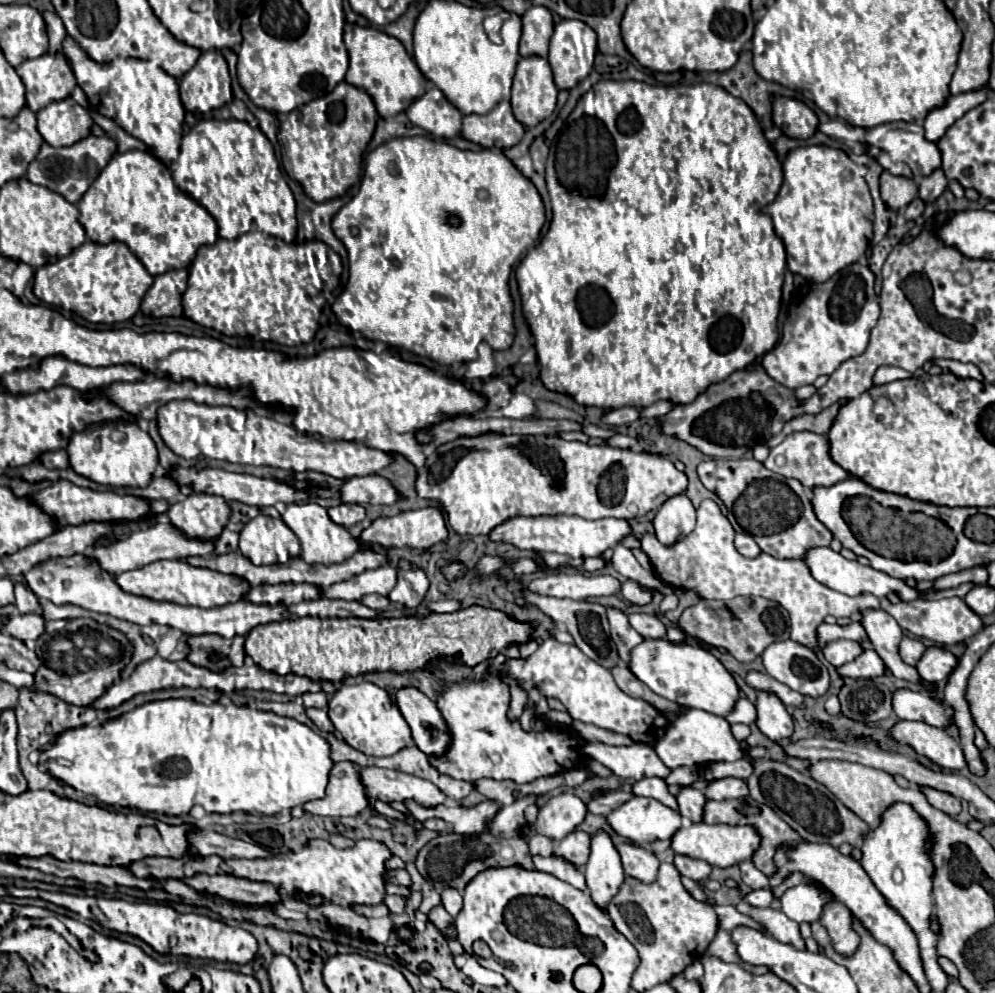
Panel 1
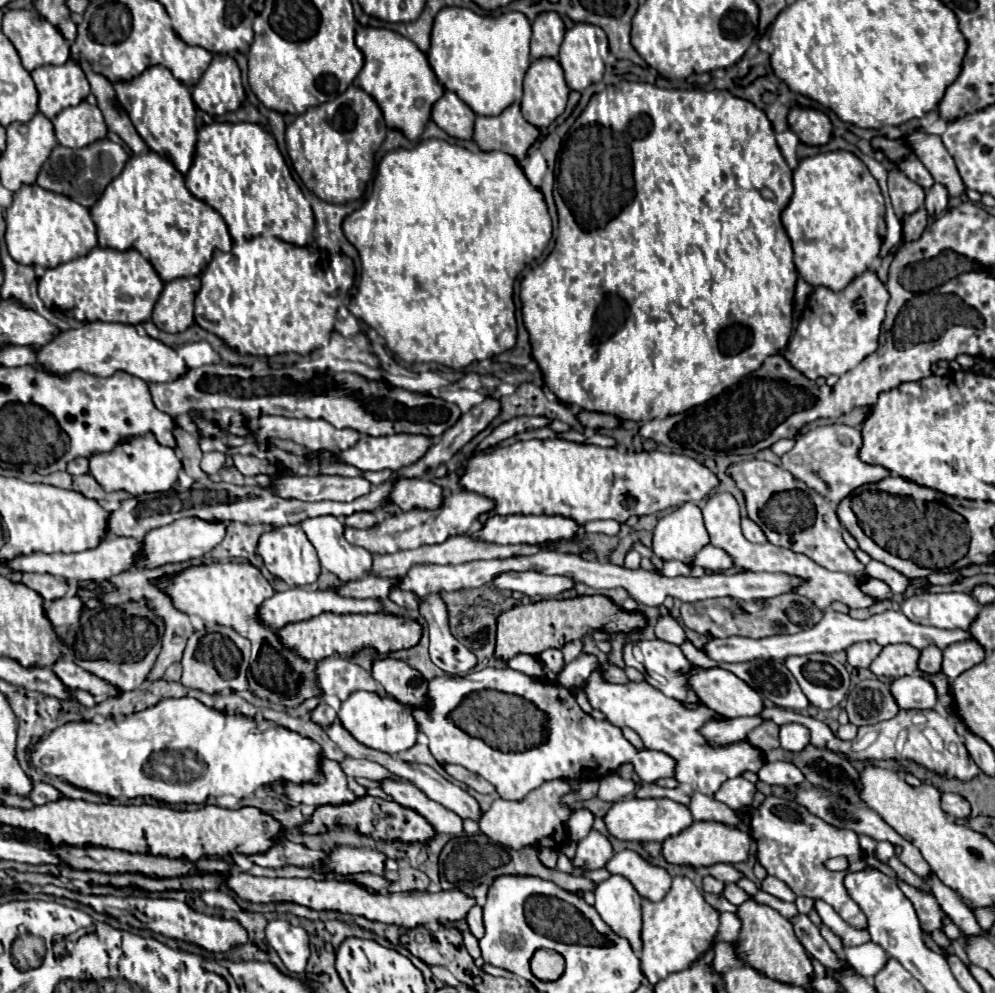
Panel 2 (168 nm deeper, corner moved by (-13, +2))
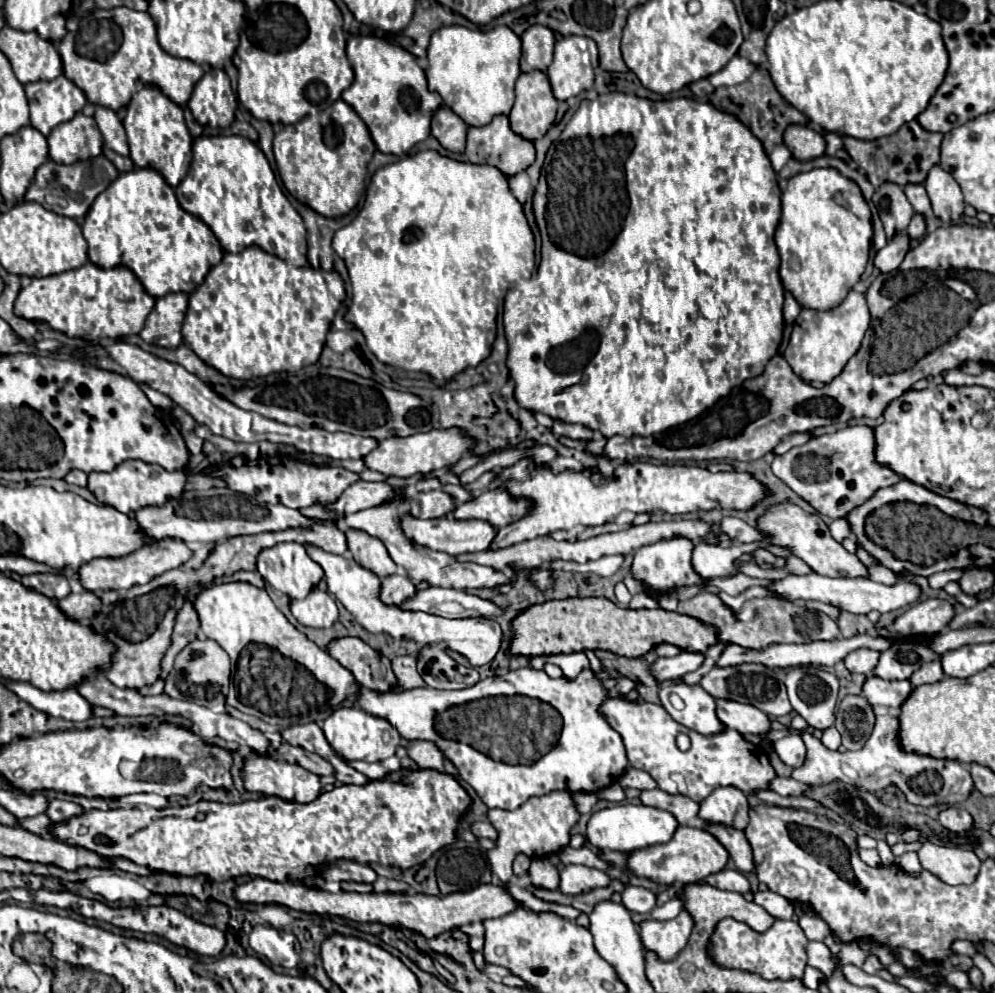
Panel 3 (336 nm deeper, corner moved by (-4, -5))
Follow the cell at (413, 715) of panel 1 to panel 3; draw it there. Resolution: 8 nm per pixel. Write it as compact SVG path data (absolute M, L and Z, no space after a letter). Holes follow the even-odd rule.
M359 637L333 639L327 645L327 653L349 669L363 687L385 693L397 685L397 679L391 671L391 661L379 651L371 649Z

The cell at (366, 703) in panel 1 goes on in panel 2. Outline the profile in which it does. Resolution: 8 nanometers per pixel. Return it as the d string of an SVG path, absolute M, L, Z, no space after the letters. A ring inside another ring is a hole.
M364 690L352 692L352 696L348 696L348 700L342 702L338 720L358 742L386 754L404 752L416 744L418 724L412 716L412 710L408 706L402 706L392 696L380 696L376 692L364 692Z

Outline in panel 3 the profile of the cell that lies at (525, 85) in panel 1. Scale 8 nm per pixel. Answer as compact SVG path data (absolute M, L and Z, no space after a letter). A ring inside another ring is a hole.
M543 71L521 73L515 87L515 105L509 113L511 129L527 141L541 139L553 125L557 101Z

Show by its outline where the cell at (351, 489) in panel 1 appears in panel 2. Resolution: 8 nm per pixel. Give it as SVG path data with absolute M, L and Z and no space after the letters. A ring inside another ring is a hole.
M400 478L392 486L392 496L388 500L392 500L392 504L400 510L434 510L442 502L442 488L422 478Z

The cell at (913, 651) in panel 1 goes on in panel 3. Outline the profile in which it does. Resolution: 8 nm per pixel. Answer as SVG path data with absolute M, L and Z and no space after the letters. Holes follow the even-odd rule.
M931 661L931 663L923 663L921 669L917 669L909 681L913 687L917 685L923 685L923 683L937 683L941 681L945 675L943 675L943 669L941 669L941 663L939 661Z

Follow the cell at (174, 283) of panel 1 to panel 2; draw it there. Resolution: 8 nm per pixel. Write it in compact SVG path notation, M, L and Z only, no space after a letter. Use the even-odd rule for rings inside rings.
M199 277L176 278L164 284L164 290L154 306L152 312L152 322L164 330L164 332L182 332L186 330L192 322L194 322L194 299L196 296L195 290L200 287Z

